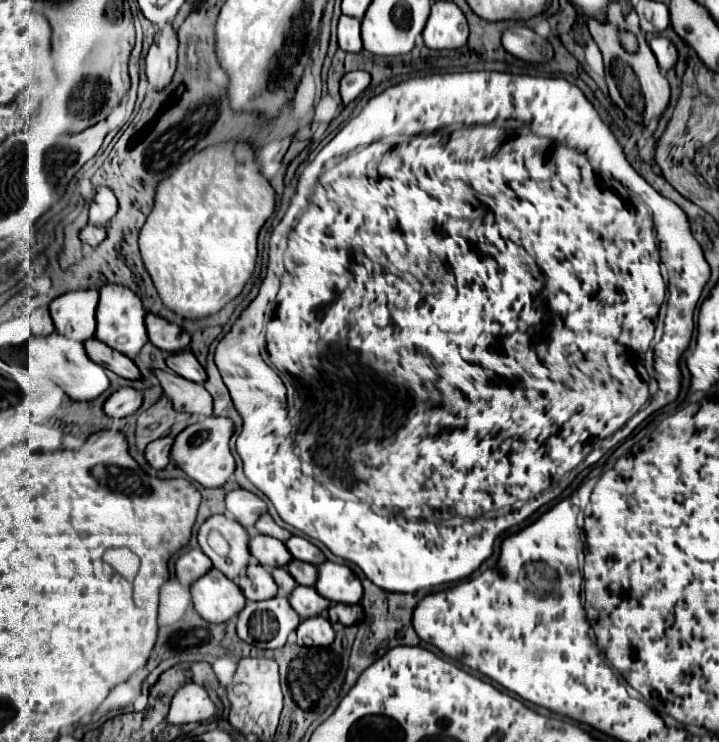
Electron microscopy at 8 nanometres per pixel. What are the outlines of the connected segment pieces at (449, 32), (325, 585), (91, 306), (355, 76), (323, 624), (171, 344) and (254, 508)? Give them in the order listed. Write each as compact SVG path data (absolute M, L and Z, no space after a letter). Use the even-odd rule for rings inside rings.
M438 1L424 27L424 43L430 49L458 49L468 41L468 23L454 1Z
M332 561L318 565L316 591L330 599L332 603L352 603L356 605L362 599L360 579L346 567Z
M94 289L70 291L56 297L50 303L50 315L54 319L56 331L76 341L86 341L94 337L96 303L98 303L98 291Z
M350 71L350 73L346 73L342 77L342 83L340 83L342 101L346 105L352 103L368 85L370 85L370 73L368 71Z
M322 615L310 617L298 625L298 645L326 647L334 641L334 629L330 621Z
M146 313L144 317L146 323L146 331L148 331L148 339L162 351L166 353L174 353L180 351L184 347L188 347L190 343L190 335L176 323L166 321L164 317L158 317L154 313Z
M246 489L230 491L226 495L226 509L228 509L228 515L232 515L238 523L242 523L252 535L256 533L254 523L258 521L258 517L268 511L266 503L258 495Z

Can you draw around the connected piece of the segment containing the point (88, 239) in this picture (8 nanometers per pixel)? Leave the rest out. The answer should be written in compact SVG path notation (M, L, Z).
M86 225L82 231L80 231L80 239L82 243L90 245L90 247L96 247L98 243L102 243L106 239L106 229L104 227L94 227L94 225Z

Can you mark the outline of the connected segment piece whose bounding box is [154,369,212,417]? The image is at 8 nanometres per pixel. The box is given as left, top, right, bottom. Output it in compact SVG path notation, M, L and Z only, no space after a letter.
M156 369L154 377L160 381L162 391L172 397L172 405L176 411L186 411L202 417L212 415L212 397L202 385L174 375L172 371Z

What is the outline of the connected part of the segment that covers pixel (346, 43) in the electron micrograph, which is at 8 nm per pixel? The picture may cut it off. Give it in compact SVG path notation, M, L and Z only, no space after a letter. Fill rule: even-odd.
M340 17L338 23L338 45L344 51L358 53L362 49L362 37L360 37L360 21L354 17Z

